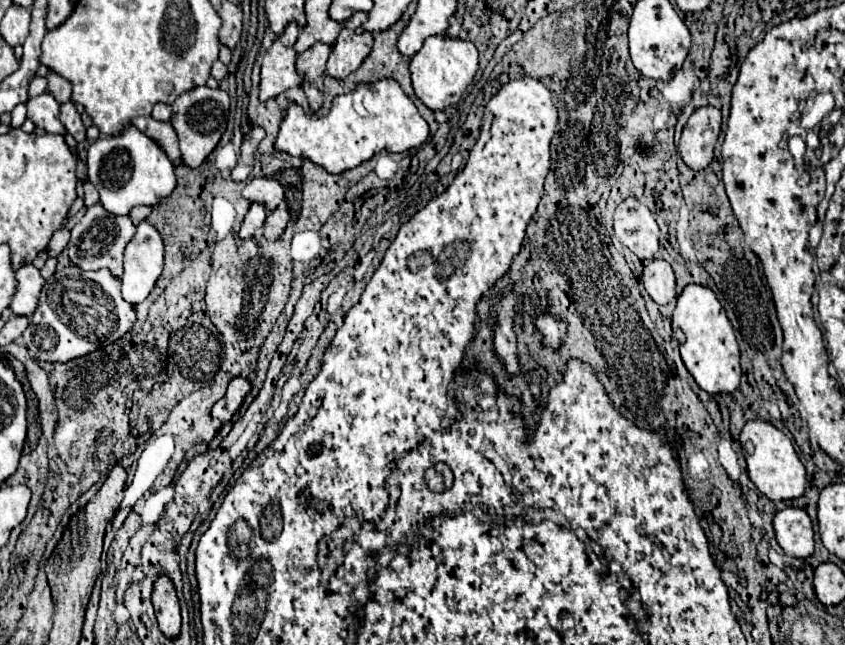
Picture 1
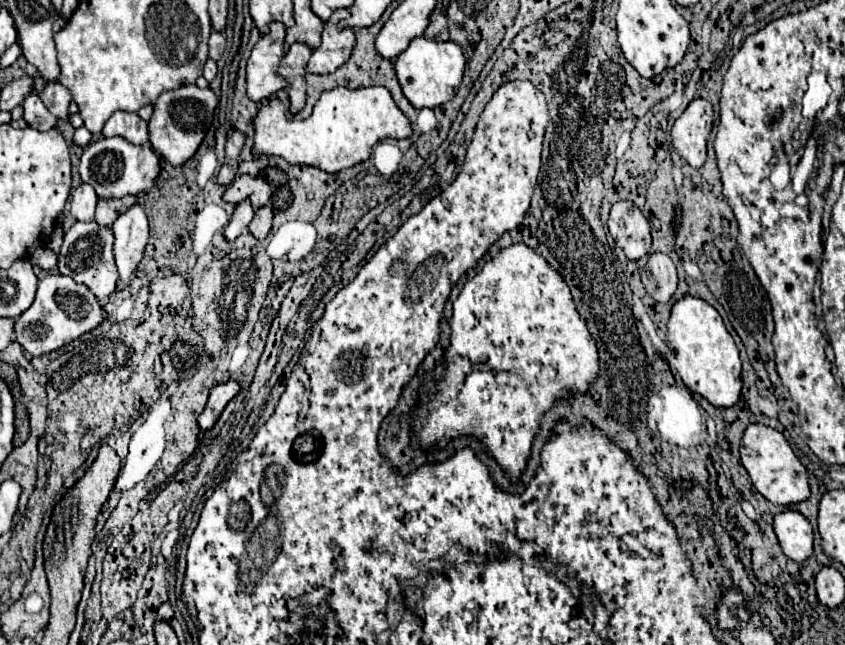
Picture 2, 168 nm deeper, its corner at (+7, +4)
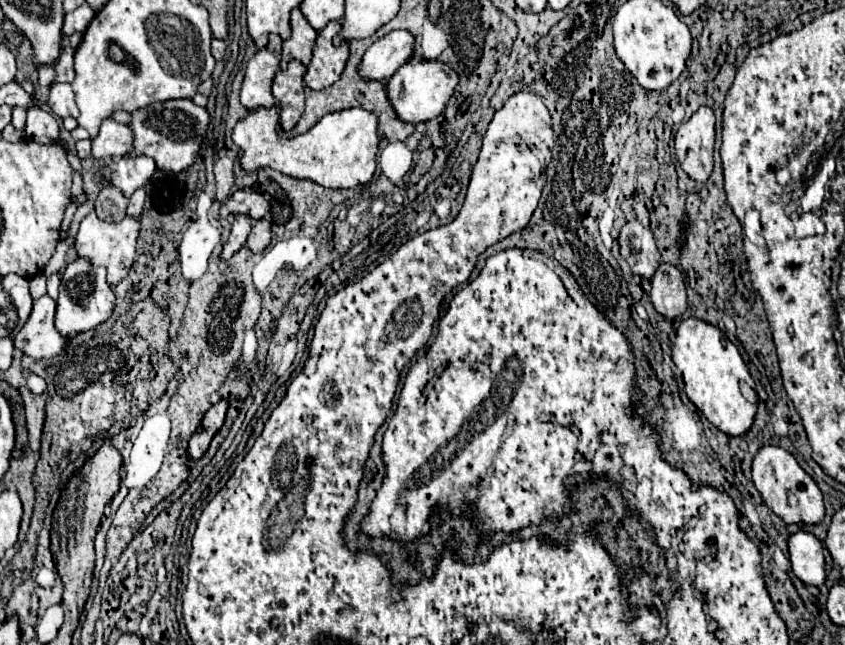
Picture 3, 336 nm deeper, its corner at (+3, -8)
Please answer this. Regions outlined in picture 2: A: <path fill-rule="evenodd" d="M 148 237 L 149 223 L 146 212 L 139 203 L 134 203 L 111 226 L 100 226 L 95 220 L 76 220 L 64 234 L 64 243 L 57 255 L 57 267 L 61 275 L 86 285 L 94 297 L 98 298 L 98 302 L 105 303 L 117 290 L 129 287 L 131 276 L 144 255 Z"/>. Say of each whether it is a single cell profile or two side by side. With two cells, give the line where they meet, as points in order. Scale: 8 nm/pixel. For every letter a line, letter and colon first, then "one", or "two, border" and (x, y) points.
A: two, border (111, 226), (110, 229), (113, 234), (112, 253), (118, 273), (117, 289)

